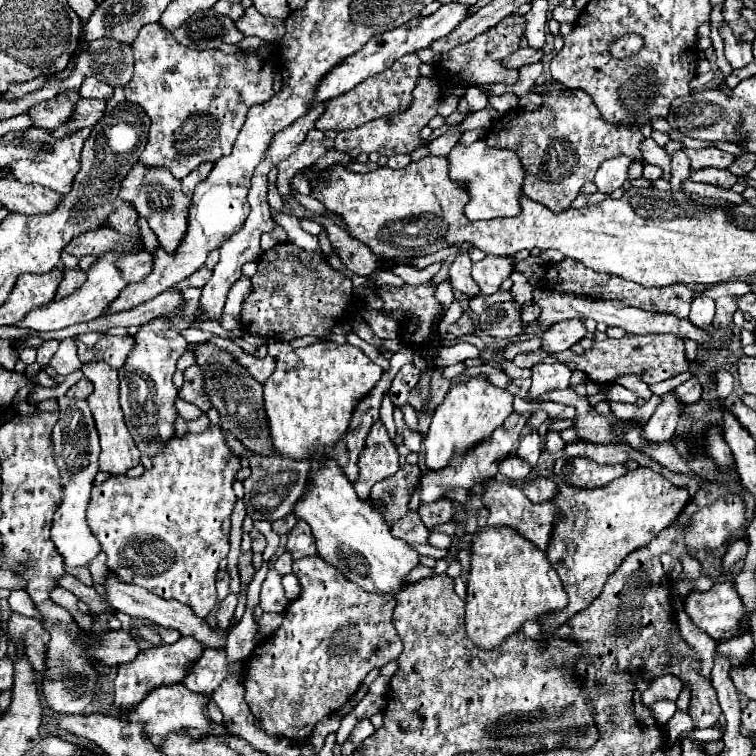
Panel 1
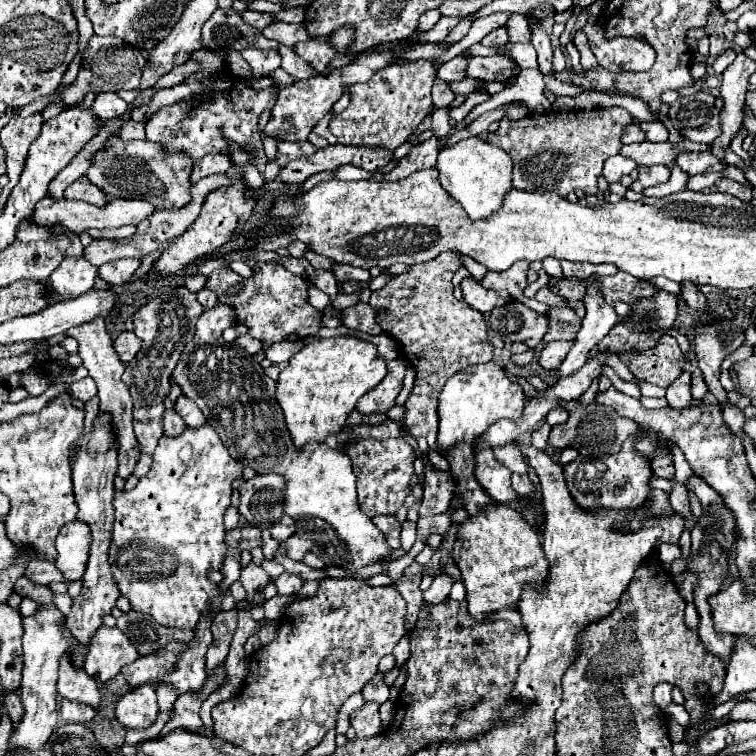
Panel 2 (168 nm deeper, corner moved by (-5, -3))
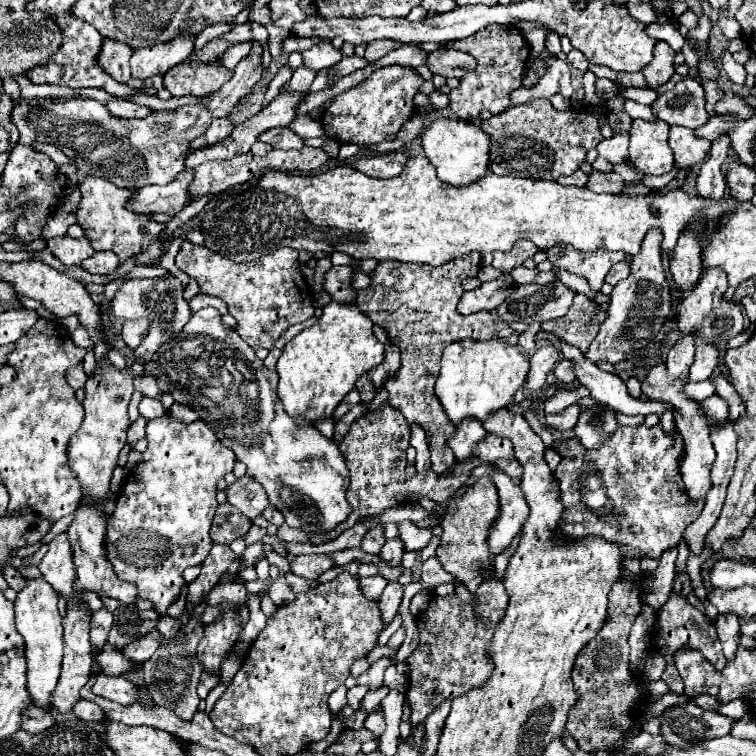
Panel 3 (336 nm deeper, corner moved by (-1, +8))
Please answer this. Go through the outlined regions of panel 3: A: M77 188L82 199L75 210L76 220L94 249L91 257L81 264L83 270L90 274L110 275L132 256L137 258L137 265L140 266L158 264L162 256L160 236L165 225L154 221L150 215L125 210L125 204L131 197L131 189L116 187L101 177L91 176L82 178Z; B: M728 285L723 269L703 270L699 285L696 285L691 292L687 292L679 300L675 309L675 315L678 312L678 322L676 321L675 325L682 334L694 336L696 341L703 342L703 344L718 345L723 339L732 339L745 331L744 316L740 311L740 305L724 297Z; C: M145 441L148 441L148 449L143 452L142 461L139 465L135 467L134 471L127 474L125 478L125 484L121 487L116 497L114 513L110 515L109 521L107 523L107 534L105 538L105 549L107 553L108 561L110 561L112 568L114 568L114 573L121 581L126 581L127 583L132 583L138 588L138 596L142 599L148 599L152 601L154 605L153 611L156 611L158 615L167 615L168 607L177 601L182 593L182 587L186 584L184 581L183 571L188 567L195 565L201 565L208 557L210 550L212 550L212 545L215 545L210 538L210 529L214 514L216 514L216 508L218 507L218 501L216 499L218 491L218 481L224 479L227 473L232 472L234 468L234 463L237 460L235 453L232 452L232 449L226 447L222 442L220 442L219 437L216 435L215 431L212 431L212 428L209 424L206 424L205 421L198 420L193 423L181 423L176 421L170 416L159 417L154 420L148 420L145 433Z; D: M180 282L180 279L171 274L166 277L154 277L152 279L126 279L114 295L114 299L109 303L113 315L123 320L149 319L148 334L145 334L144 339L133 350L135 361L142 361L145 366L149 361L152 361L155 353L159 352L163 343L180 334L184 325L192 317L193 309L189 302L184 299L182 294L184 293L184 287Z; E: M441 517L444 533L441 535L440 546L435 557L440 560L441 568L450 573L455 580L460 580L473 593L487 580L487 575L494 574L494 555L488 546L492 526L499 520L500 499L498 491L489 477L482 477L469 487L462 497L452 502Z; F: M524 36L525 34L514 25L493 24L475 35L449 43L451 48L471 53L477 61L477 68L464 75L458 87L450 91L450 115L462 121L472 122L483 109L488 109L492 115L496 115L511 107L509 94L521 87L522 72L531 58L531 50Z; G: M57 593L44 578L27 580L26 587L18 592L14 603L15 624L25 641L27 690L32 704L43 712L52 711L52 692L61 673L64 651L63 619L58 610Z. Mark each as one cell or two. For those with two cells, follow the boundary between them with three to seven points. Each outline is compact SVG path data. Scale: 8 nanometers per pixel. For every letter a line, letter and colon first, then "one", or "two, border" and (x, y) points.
A: two, border (94, 252), (110, 250), (121, 263)
B: one
C: one
D: one
E: one
F: one
G: one

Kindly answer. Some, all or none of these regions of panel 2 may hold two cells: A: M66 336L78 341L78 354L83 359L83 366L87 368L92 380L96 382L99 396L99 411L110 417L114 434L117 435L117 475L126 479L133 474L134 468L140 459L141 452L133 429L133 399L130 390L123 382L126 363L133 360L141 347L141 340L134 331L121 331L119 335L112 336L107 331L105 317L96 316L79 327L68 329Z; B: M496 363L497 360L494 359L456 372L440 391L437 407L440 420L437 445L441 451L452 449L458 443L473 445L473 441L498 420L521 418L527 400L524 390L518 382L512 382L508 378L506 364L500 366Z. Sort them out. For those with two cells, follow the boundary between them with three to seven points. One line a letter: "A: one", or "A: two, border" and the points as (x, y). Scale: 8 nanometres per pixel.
A: two, border (114, 336), (112, 341), (113, 347), (124, 365)
B: one

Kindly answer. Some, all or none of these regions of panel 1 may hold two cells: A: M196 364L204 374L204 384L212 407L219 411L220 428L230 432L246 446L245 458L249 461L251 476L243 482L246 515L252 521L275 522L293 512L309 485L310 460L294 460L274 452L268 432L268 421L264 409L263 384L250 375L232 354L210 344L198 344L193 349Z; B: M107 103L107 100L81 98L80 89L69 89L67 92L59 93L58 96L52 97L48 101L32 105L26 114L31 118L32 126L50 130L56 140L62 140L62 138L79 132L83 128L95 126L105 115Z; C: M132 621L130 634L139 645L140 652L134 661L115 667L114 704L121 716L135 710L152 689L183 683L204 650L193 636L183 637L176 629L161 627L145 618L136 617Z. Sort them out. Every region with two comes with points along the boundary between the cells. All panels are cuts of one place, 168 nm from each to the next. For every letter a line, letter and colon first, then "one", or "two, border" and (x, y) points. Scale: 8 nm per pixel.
A: two, border (248, 449), (265, 454), (274, 452)
B: two, border (81, 98), (74, 106), (71, 117), (63, 124), (50, 130)
C: two, border (182, 636), (170, 644), (140, 650)

